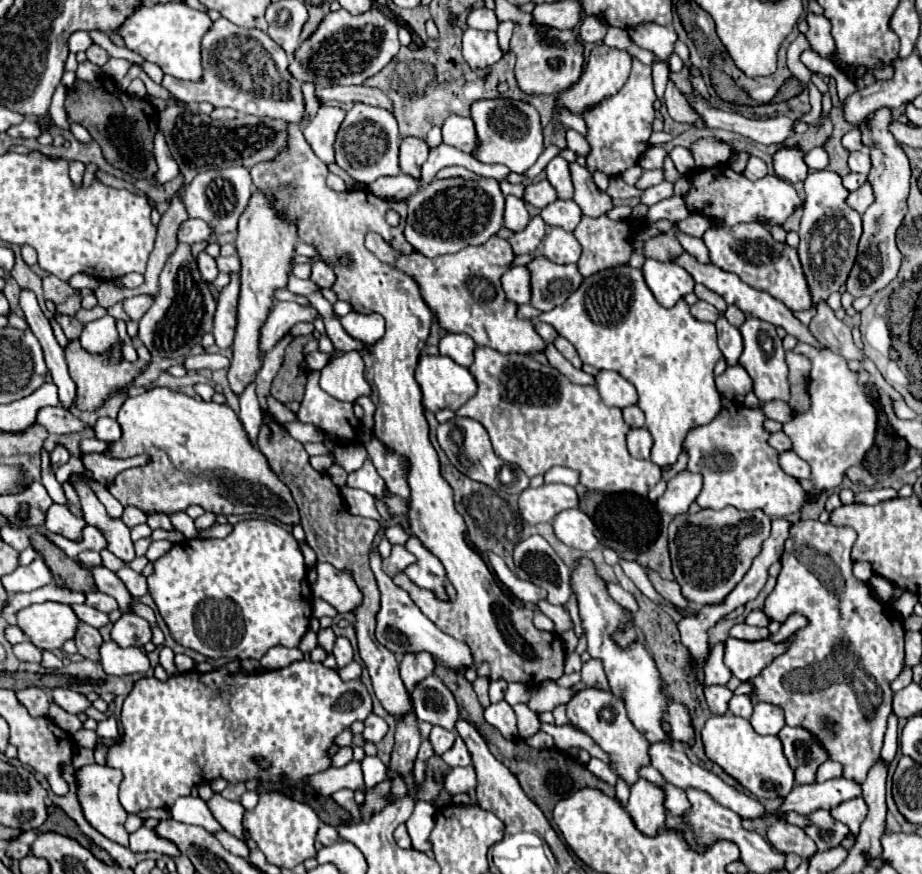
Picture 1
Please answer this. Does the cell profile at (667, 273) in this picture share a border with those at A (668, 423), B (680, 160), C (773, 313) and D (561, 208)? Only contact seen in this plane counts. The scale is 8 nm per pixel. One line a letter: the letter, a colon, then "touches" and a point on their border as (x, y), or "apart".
A: touches (655, 296)
B: apart
C: touches (686, 270)
D: apart

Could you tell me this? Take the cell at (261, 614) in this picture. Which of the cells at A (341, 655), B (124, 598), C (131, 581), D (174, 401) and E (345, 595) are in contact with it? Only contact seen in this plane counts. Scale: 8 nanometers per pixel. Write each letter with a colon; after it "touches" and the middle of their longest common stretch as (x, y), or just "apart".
A: apart
B: apart
C: touches (147, 585)
D: touches (265, 517)
E: touches (311, 591)

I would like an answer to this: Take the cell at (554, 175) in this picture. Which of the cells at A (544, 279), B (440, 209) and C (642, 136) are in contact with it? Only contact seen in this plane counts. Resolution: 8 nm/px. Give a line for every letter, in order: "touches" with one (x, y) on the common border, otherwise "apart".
A: apart
B: apart
C: apart

